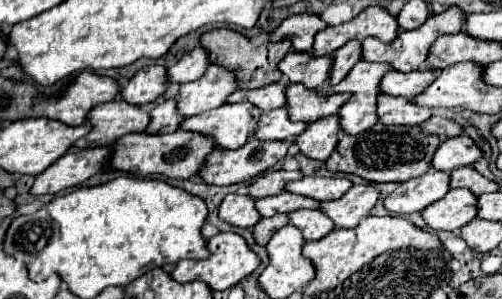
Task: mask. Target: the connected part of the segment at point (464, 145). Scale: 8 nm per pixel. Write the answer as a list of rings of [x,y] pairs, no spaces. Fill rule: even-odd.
[[[466,135],[450,137],[446,139],[440,149],[436,151],[436,157],[432,159],[432,167],[438,171],[452,171],[456,167],[474,165],[482,157],[482,149]]]

